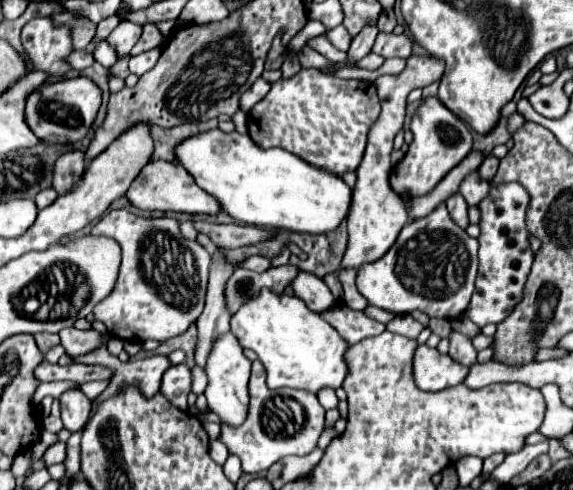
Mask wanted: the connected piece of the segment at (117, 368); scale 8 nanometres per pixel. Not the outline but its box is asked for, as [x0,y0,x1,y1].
[73,343,171,418]

